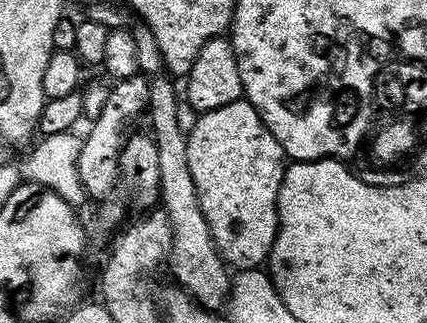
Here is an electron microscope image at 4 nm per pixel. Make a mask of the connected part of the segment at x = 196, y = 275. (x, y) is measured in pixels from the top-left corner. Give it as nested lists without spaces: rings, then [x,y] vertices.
[[[137,23],[131,29],[135,39],[135,55],[139,58],[138,70],[149,81],[149,103],[147,118],[153,126],[151,132],[159,147],[159,183],[161,184],[160,208],[165,218],[171,223],[173,232],[173,273],[182,281],[189,291],[198,289],[209,297],[221,297],[229,289],[230,266],[217,249],[215,239],[211,235],[211,227],[201,210],[201,204],[195,191],[195,179],[191,179],[191,167],[187,164],[187,133],[181,130],[181,109],[177,106],[179,89],[172,85],[170,74],[166,72],[165,60],[159,51],[159,43],[155,43],[155,35],[151,27]]]

